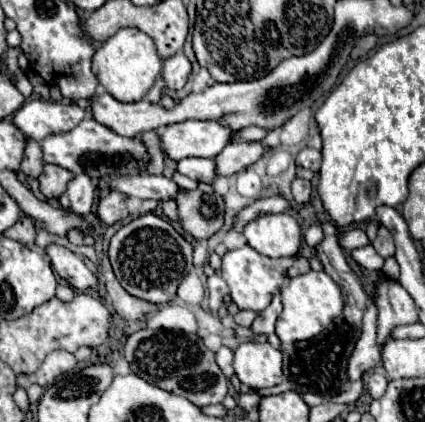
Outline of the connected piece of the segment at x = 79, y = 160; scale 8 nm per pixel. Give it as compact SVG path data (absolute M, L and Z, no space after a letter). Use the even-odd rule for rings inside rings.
M92 117L82 119L82 123L68 135L50 135L48 139L44 139L42 151L46 163L64 167L74 175L90 173L90 179L108 179L110 175L138 175L150 163L148 149L142 141L136 141L134 137L122 137L110 127L96 123Z

